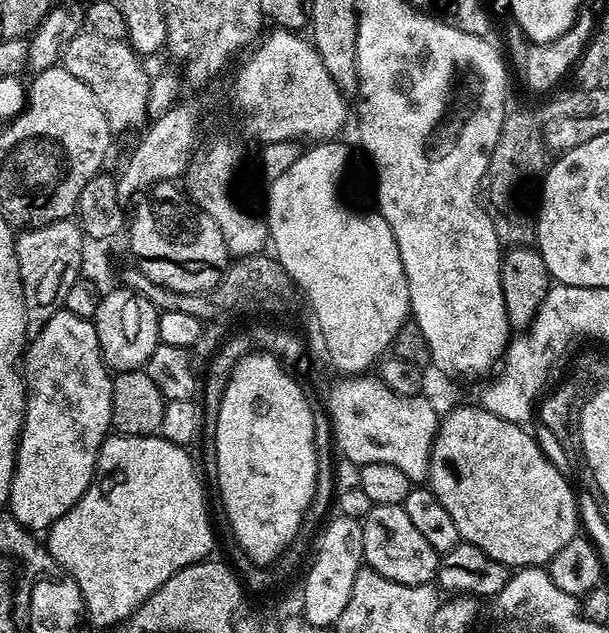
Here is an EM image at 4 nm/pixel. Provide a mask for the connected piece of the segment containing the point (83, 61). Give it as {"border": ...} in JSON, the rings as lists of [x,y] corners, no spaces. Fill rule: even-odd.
{"border":[[[83,30],[68,42],[66,51],[62,53],[61,67],[68,70],[75,78],[80,78],[96,94],[96,102],[104,110],[104,118],[108,118],[111,133],[126,132],[134,128],[142,119],[147,119],[149,110],[149,90],[151,73],[146,73],[137,52],[126,40],[100,38],[100,34]]]}

